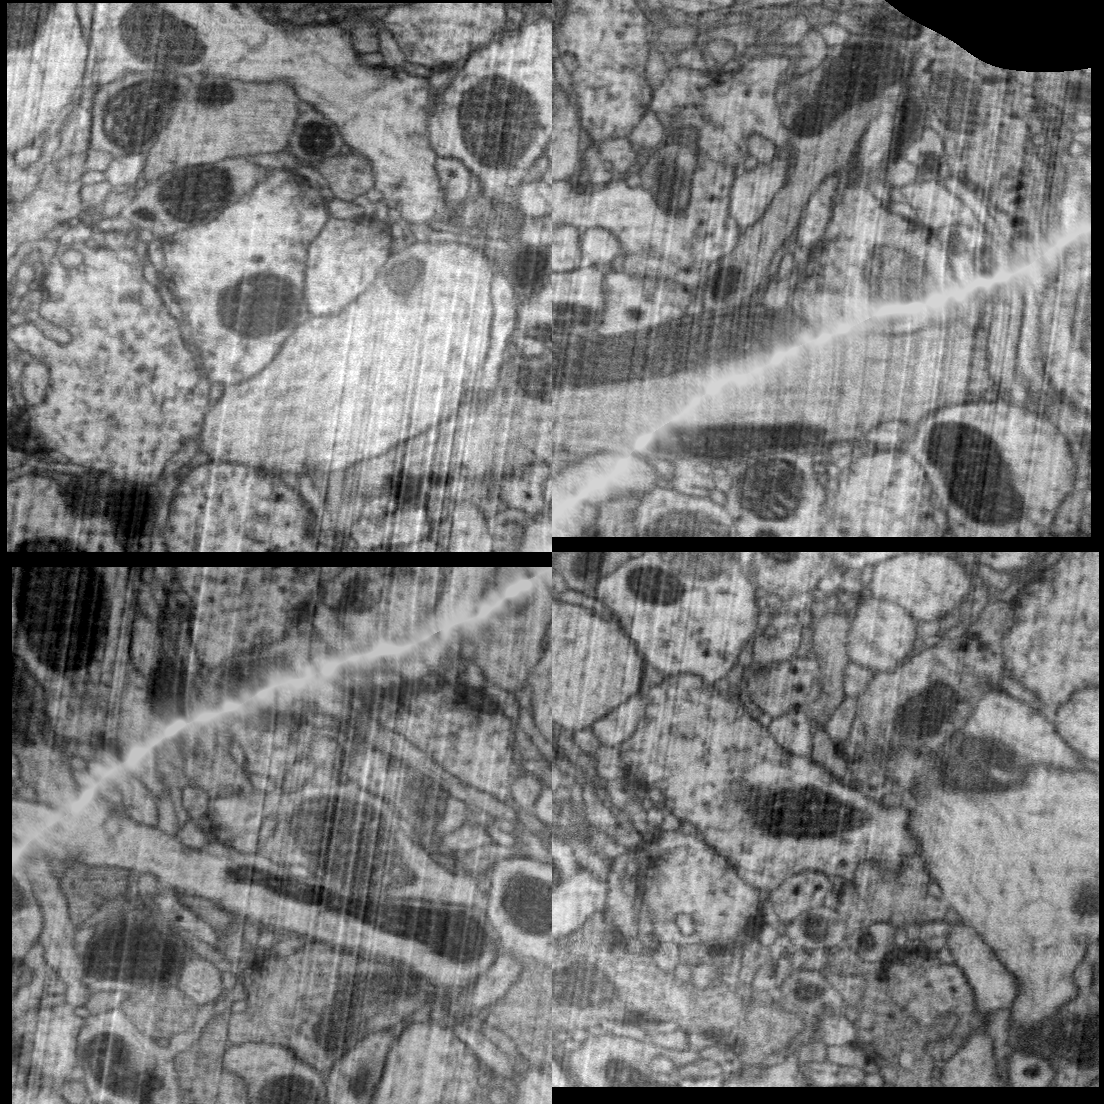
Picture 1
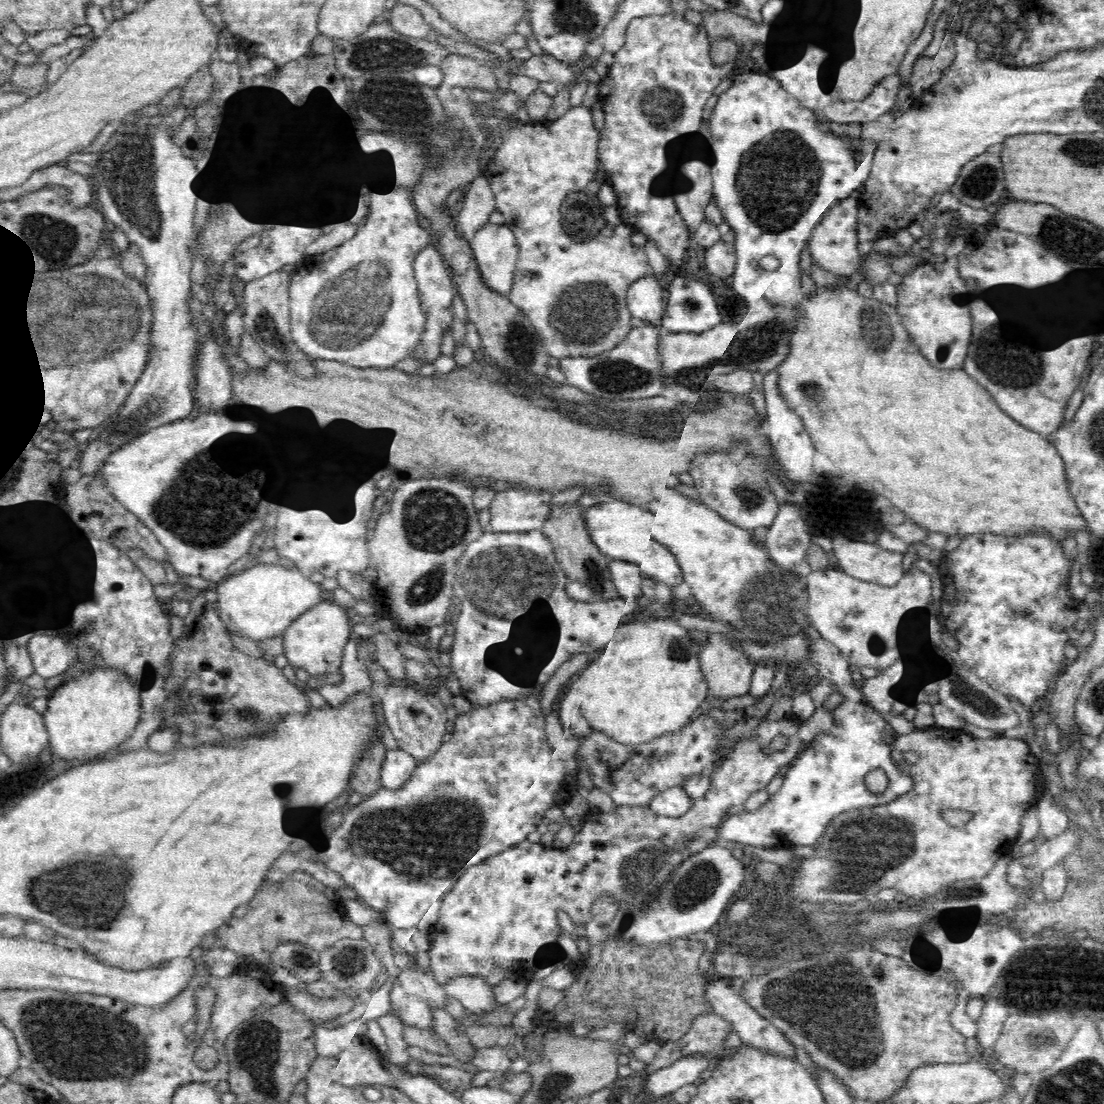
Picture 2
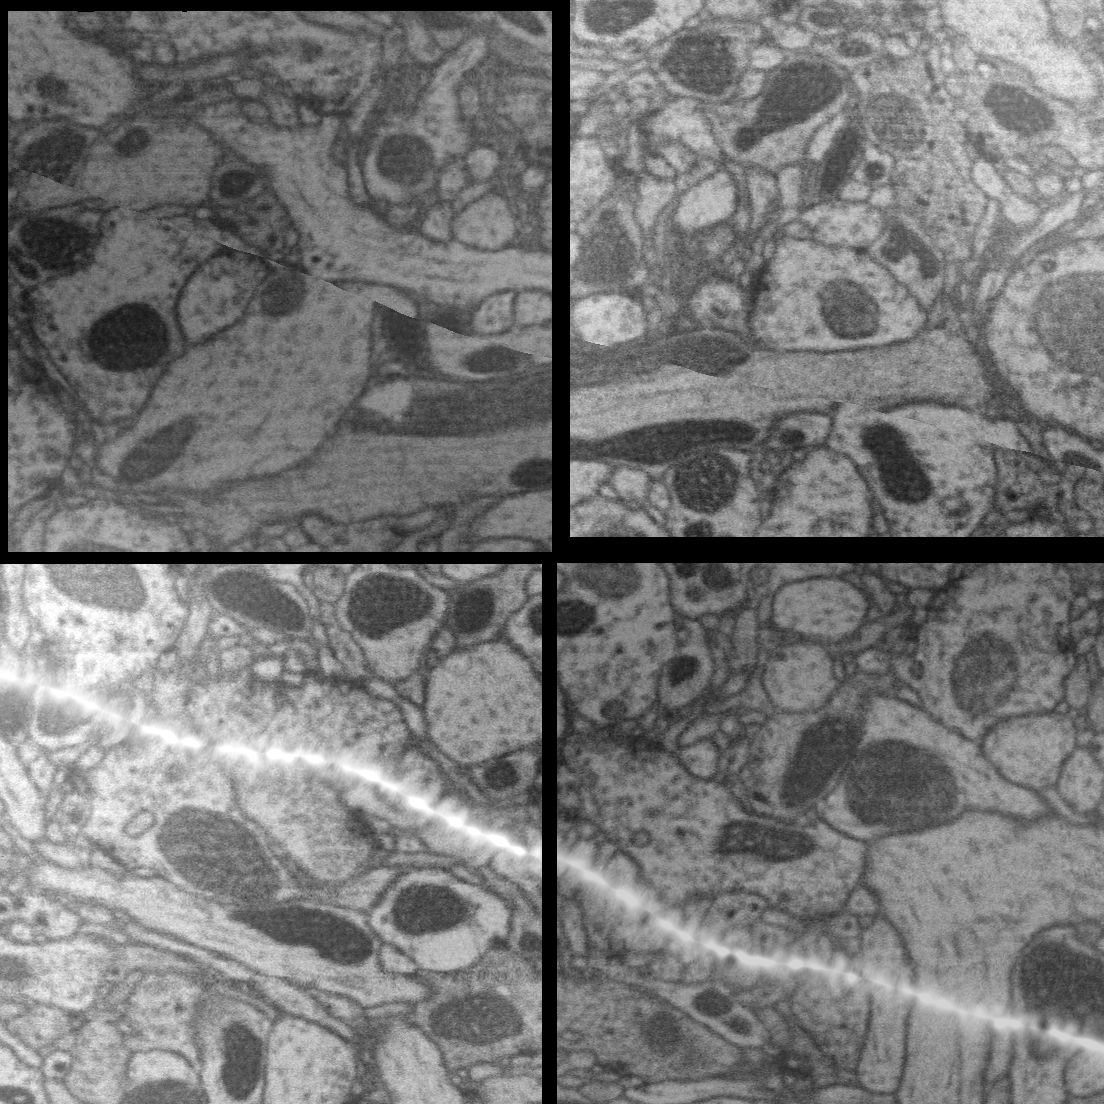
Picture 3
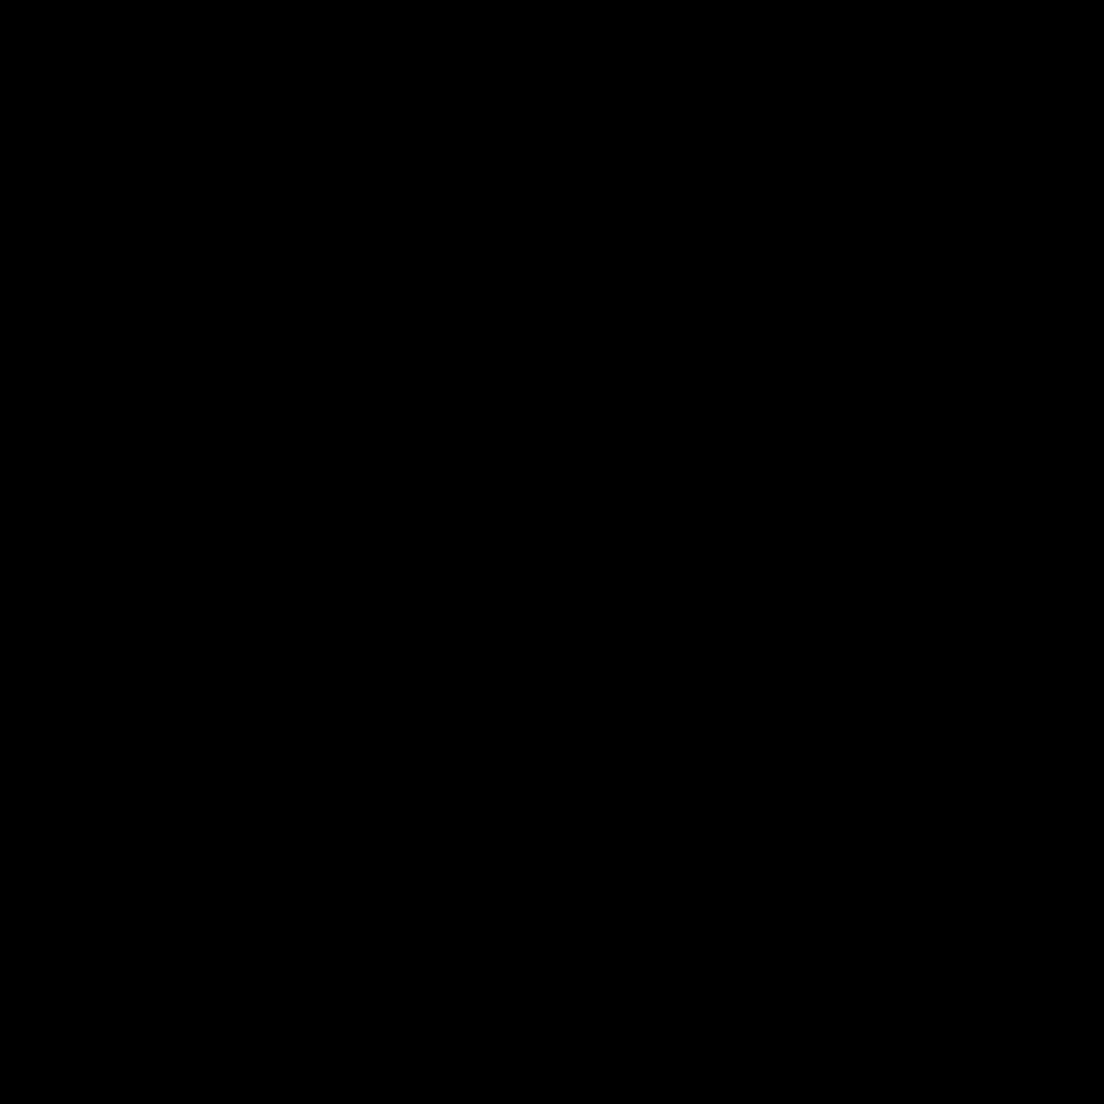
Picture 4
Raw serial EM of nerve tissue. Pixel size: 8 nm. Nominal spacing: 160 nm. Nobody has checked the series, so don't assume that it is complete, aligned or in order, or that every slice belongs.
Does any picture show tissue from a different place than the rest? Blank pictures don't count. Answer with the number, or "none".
none

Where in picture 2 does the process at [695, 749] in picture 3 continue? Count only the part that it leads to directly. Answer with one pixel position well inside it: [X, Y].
[399, 766]

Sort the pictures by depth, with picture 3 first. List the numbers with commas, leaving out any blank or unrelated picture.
3, 1, 2

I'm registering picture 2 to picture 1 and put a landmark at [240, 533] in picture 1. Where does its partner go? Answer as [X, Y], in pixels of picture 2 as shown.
[1012, 581]

